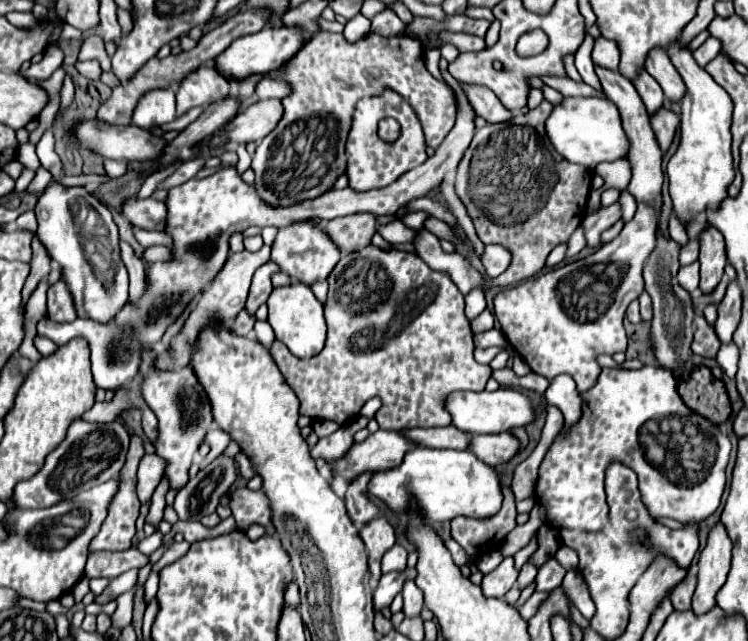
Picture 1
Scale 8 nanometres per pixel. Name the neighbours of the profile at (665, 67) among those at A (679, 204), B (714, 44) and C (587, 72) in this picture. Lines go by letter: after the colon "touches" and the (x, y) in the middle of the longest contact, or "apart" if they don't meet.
A: touches (679, 73)
B: apart
C: apart

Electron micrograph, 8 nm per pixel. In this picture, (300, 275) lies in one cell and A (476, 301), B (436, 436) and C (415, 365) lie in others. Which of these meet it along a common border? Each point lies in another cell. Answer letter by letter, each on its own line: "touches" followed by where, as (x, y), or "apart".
A: apart
B: apart
C: touches (334, 267)

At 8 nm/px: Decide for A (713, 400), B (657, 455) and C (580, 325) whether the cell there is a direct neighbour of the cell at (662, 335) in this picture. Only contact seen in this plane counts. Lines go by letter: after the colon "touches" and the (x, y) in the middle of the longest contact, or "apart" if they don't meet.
A: touches (688, 377)
B: touches (669, 373)
C: touches (644, 262)

